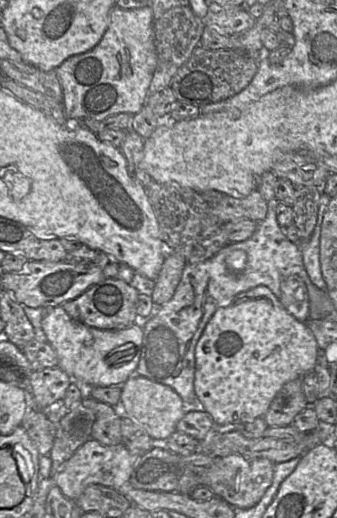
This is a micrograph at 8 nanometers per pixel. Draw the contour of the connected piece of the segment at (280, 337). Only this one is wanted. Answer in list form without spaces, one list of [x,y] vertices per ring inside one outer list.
[[[260,285],[246,292],[239,293],[233,297],[229,305],[217,309],[207,323],[196,344],[194,392],[198,400],[198,405],[201,407],[202,411],[210,416],[216,427],[233,426],[242,422],[252,421],[258,417],[263,417],[272,400],[284,384],[297,378],[303,378],[307,373],[314,370],[320,351],[321,349],[316,342],[315,337],[307,328],[306,324],[299,322],[295,317],[289,314],[280,303],[280,300],[268,287]]]

